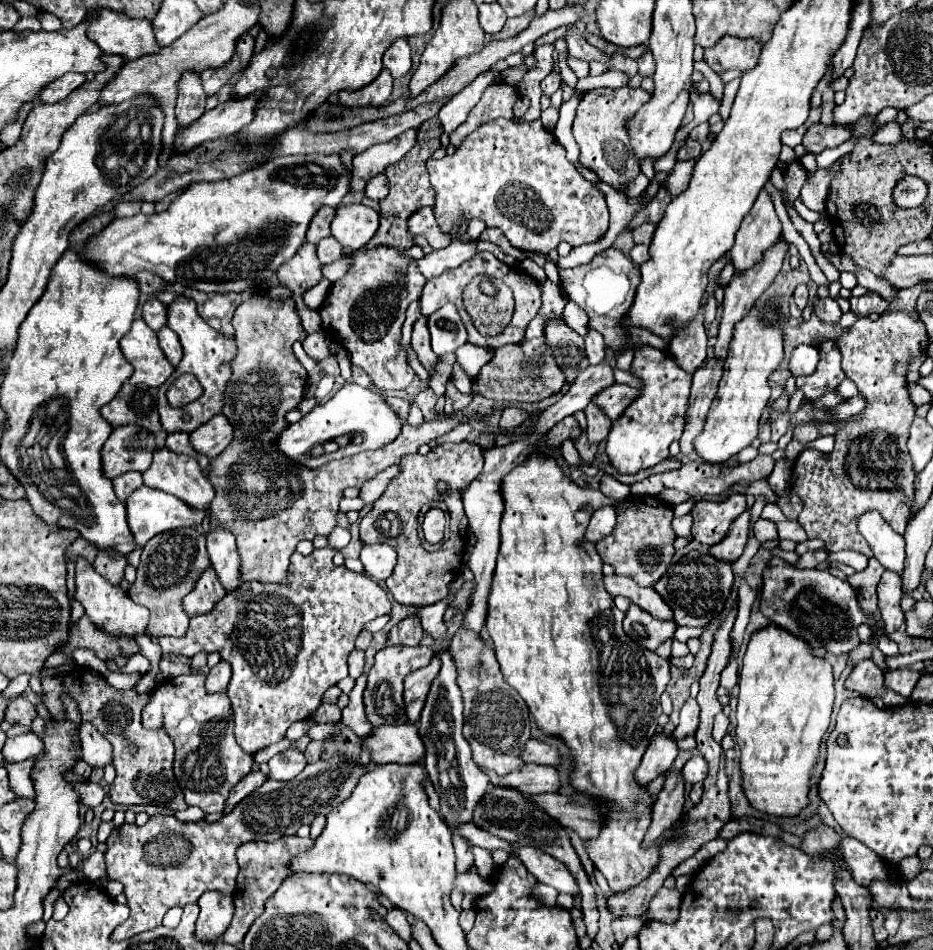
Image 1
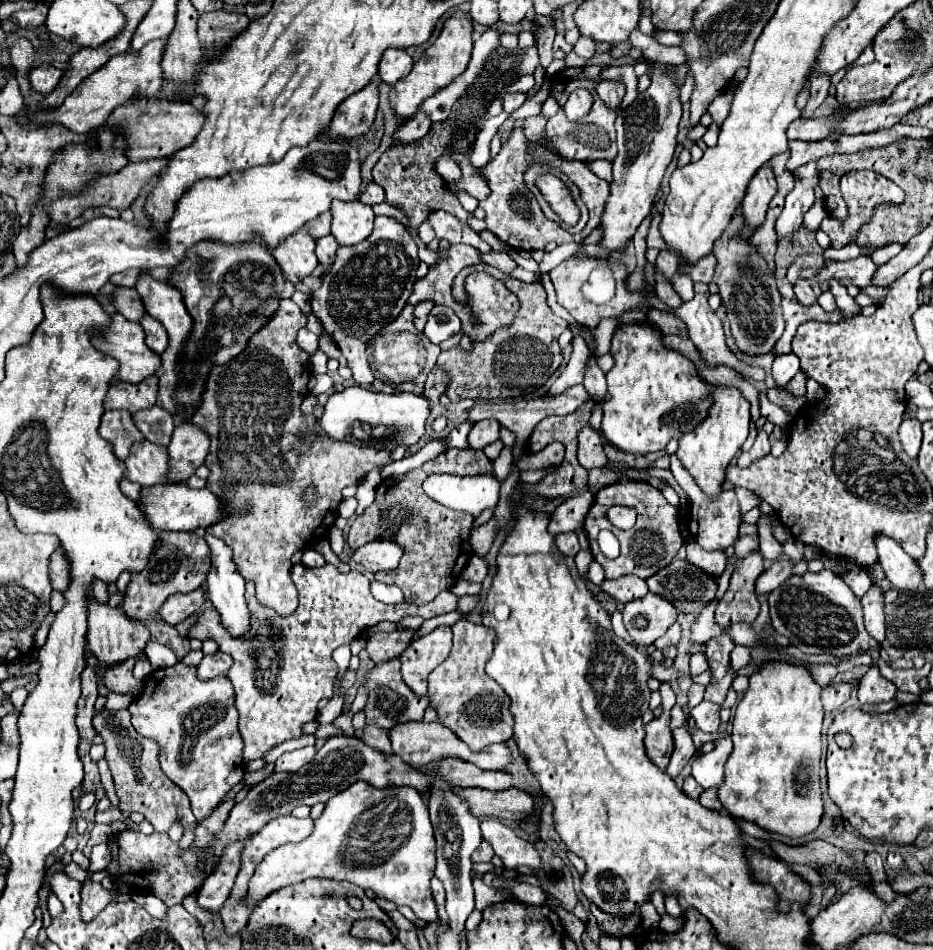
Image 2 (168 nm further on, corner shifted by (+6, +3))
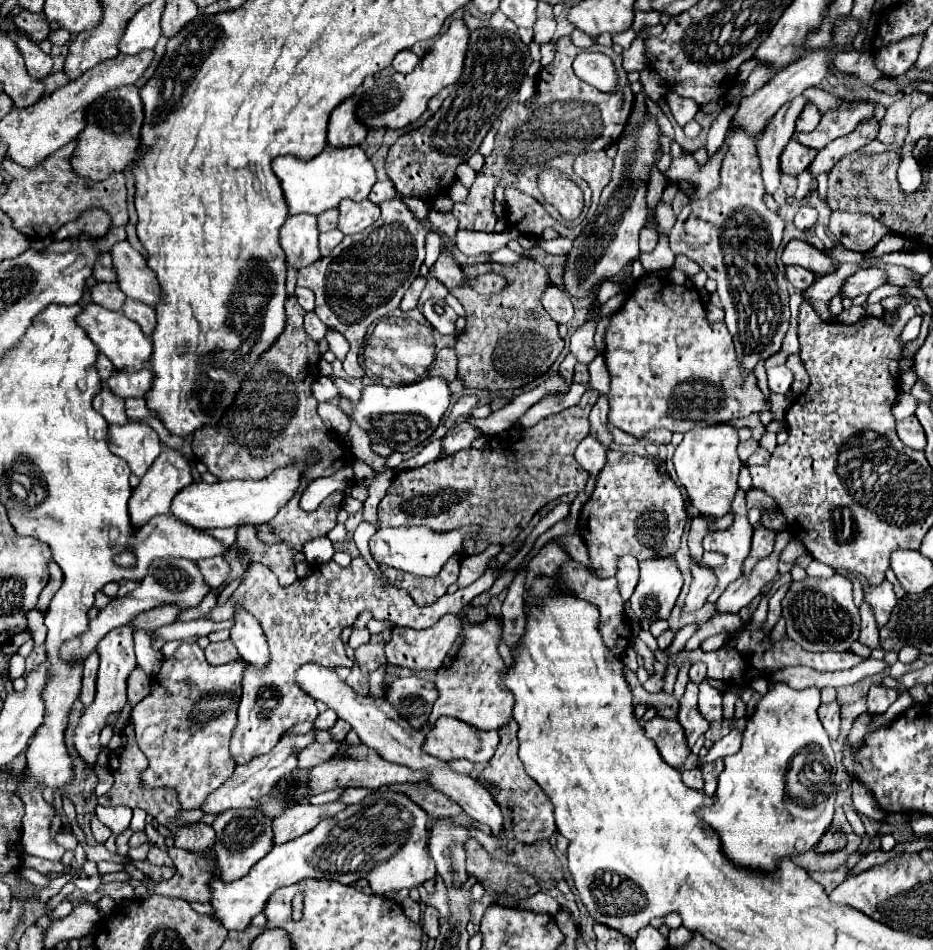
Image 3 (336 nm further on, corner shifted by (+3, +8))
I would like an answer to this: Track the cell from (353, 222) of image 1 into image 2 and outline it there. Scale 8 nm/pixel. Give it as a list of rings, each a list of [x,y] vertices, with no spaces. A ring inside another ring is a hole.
[[[333,200],[331,204],[331,234],[335,236],[339,246],[355,246],[365,240],[373,230],[373,210],[371,206],[353,200],[341,202]]]

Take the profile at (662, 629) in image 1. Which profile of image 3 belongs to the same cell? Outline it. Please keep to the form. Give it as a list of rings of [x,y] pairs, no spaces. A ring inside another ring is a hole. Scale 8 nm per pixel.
[[[656,557],[640,563],[640,579],[630,597],[630,609],[642,623],[666,619],[682,589],[682,573],[674,557]]]

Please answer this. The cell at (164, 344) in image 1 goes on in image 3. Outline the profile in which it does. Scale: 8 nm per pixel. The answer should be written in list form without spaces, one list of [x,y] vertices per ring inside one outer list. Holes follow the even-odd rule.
[[[126,299],[124,305],[122,305],[122,313],[130,321],[138,323],[146,337],[152,335],[152,325],[156,323],[156,313],[154,313],[152,307],[148,307],[148,305],[144,305],[142,301],[136,301],[136,299]]]

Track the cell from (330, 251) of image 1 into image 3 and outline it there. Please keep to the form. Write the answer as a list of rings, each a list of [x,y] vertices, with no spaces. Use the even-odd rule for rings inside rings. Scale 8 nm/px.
[[[338,229],[328,231],[328,233],[320,233],[320,253],[322,255],[330,255],[330,251],[342,241],[342,233]]]

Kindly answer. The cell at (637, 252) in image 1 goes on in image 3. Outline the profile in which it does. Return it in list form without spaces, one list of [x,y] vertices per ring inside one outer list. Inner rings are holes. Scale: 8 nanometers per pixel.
[[[840,17],[836,21],[836,29],[834,29],[834,49],[816,49],[810,55],[806,55],[804,59],[788,65],[786,69],[782,69],[780,73],[776,73],[762,89],[758,89],[754,95],[744,97],[730,121],[730,129],[726,133],[726,141],[724,145],[728,147],[724,161],[722,161],[722,169],[720,169],[720,185],[716,187],[716,191],[712,191],[706,199],[698,199],[698,201],[690,201],[686,207],[682,207],[682,211],[676,217],[674,229],[670,231],[670,249],[676,255],[686,255],[692,261],[696,261],[710,279],[714,279],[718,283],[718,295],[722,301],[722,309],[726,311],[726,325],[728,331],[734,337],[734,349],[740,361],[742,371],[752,373],[756,363],[762,359],[768,359],[770,355],[774,355],[780,345],[782,339],[788,331],[788,321],[790,321],[790,309],[788,309],[788,281],[784,279],[784,273],[776,267],[776,251],[780,247],[782,241],[782,231],[784,231],[784,221],[780,219],[778,213],[770,211],[764,205],[764,183],[760,177],[760,159],[758,159],[758,151],[756,151],[756,139],[760,137],[760,133],[764,131],[766,123],[776,115],[776,111],[792,101],[794,97],[802,95],[804,89],[808,87],[816,87],[820,85],[828,71],[830,71],[830,53],[832,51],[842,51],[842,45],[846,41],[854,41],[856,33],[860,29],[860,23],[854,17]]]

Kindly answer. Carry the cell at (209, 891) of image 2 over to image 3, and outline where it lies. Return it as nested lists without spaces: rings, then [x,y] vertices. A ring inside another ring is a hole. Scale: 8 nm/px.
[[[256,807],[236,809],[236,811],[222,811],[214,823],[216,831],[216,863],[222,869],[220,879],[224,881],[236,881],[244,877],[252,865],[256,865],[272,847],[274,847],[274,835],[272,835],[272,817],[266,817]]]

